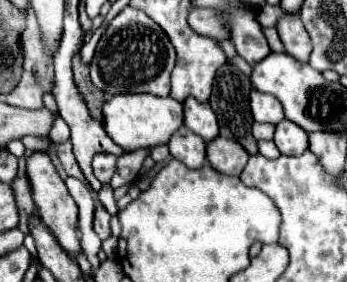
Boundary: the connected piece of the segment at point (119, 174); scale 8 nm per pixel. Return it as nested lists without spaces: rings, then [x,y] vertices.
[[[139,149],[139,151],[133,151],[133,153],[121,155],[119,161],[117,161],[117,171],[115,171],[115,175],[113,175],[113,179],[111,179],[109,185],[113,189],[117,189],[117,187],[121,187],[125,183],[135,181],[137,173],[139,173],[139,169],[143,165],[143,161],[147,159],[147,155],[149,155],[149,149]]]

